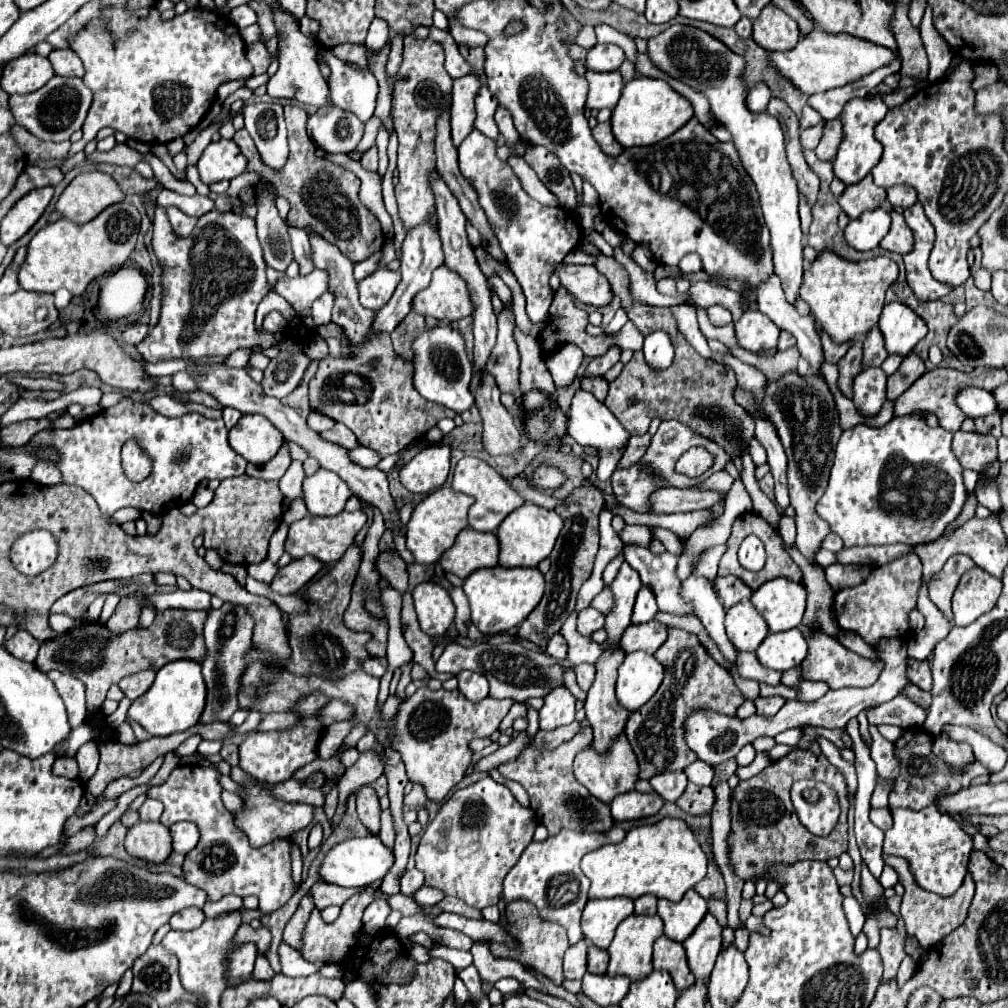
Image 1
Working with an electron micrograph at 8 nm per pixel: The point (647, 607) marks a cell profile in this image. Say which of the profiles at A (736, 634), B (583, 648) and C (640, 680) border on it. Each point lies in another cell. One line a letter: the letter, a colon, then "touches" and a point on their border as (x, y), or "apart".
A: apart
B: apart
C: apart

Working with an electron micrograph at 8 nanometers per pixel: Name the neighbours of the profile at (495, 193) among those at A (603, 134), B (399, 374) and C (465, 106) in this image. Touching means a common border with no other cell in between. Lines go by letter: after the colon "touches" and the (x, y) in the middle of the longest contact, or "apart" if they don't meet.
A: apart
B: apart
C: touches (465, 136)

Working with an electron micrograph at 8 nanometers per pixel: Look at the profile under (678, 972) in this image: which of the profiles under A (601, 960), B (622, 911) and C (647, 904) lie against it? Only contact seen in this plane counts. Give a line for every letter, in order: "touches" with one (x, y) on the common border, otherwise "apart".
A: apart
B: apart
C: apart

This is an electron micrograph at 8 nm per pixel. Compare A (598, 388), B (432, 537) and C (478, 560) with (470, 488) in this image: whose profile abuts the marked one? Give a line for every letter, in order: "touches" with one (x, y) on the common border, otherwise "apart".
A: apart
B: touches (470, 505)
C: touches (479, 530)

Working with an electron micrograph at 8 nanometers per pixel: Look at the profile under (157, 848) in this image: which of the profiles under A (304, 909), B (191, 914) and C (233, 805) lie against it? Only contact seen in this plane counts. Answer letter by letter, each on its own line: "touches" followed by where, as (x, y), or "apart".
A: apart
B: apart
C: apart

